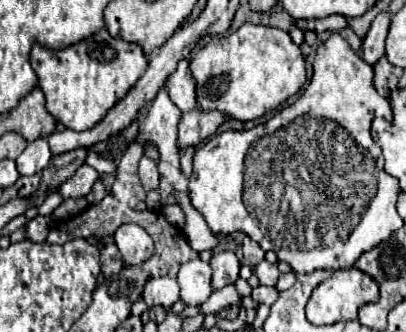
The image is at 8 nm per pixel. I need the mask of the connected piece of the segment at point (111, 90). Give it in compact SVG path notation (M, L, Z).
M103 29L89 39L59 51L35 45L31 51L31 65L39 77L39 87L45 93L47 111L67 129L87 131L127 95L127 91L145 73L149 59L139 43L127 43L119 37L111 37L107 29Z

